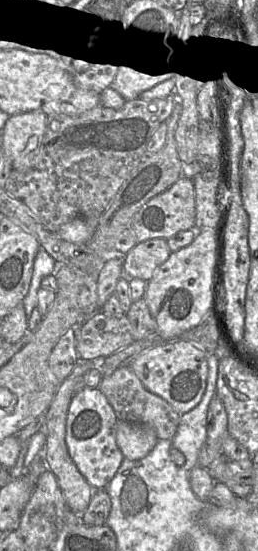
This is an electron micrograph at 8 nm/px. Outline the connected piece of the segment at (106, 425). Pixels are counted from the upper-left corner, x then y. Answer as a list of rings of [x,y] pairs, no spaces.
[[[85,386],[71,399],[66,421],[69,454],[94,491],[105,489],[117,473],[124,457],[115,437],[118,417],[99,388]]]

